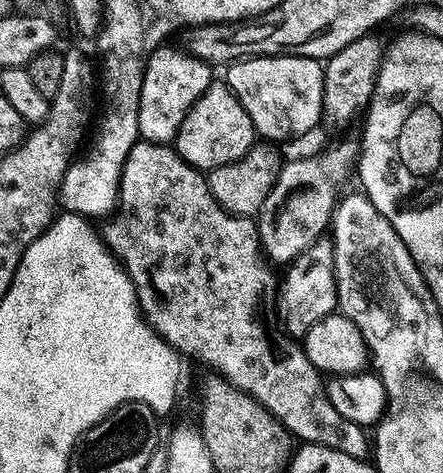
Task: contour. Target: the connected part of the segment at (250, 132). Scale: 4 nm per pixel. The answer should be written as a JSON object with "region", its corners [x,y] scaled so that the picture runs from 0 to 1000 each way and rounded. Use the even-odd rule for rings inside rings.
{"region":[[[476,175],[460,201],[442,209],[424,243],[415,243],[415,260],[406,260],[406,277],[388,307],[433,355],[472,362],[540,340],[553,323],[576,313],[578,283],[569,252],[560,252],[560,235],[551,235],[519,182],[508,175]]]}

